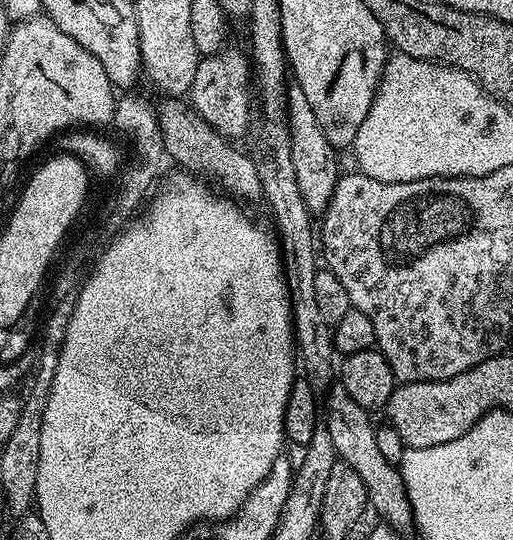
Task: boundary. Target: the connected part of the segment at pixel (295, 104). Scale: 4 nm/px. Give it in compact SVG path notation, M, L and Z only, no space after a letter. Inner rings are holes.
M292 83L287 89L287 125L289 126L289 154L293 154L293 171L297 173L297 190L301 190L301 199L312 214L322 217L323 211L333 198L333 190L337 186L341 169L337 150L325 138L325 130L321 130L321 122L317 122L317 114L313 114L313 106L305 98L305 90Z

